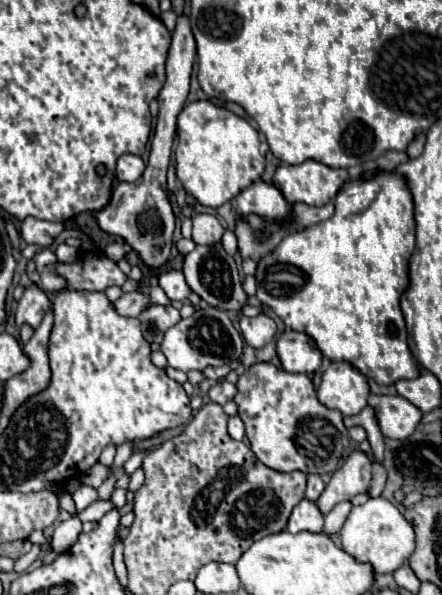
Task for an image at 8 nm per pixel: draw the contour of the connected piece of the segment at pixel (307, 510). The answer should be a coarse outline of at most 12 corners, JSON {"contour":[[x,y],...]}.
{"contour":[[303,499],[291,513],[289,533],[321,533],[323,513]]}

